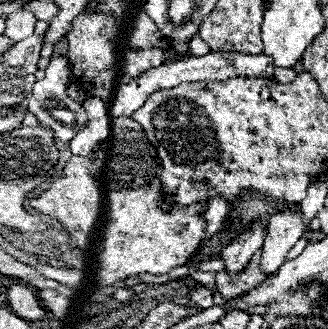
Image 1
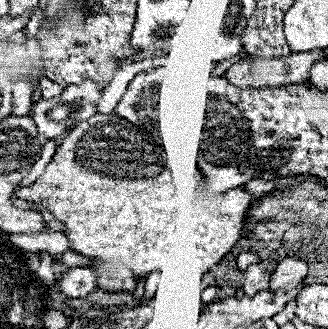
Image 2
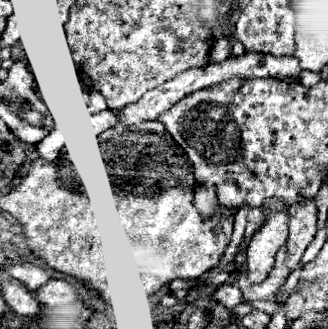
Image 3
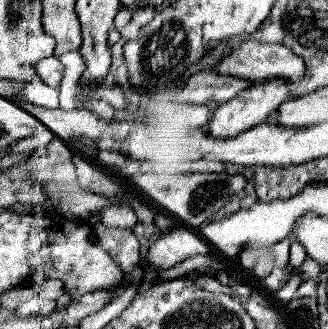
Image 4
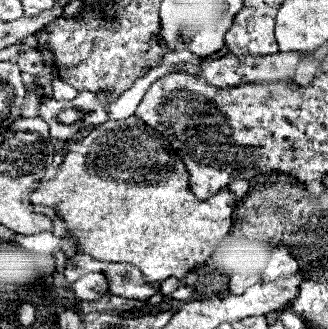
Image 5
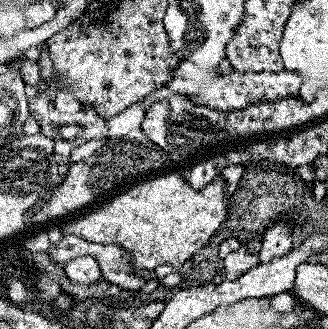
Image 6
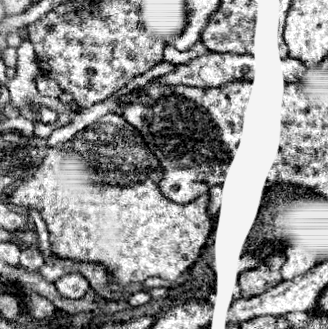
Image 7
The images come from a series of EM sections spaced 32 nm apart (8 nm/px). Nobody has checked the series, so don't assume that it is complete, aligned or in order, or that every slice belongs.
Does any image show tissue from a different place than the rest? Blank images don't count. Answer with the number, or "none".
4

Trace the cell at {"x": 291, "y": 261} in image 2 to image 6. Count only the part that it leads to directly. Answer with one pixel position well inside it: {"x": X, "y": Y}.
{"x": 278, "y": 239}

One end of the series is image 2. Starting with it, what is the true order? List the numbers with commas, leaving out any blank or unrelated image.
2, 5, 6, 7, 1, 3

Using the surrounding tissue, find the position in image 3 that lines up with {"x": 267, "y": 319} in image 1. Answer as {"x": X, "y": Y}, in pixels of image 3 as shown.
{"x": 290, "y": 319}

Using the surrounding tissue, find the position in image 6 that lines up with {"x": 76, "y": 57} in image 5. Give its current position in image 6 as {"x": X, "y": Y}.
{"x": 80, "y": 69}

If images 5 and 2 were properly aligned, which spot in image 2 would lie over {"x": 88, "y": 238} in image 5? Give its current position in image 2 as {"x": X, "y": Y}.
{"x": 74, "y": 235}

